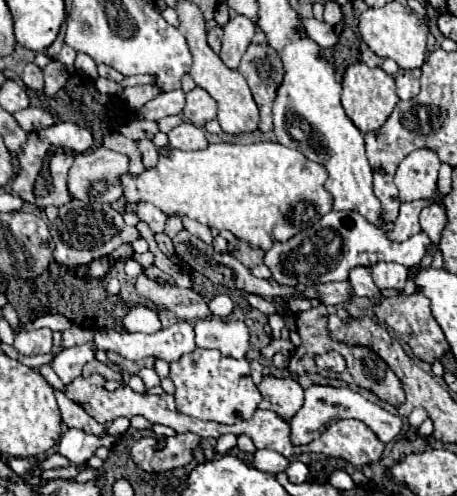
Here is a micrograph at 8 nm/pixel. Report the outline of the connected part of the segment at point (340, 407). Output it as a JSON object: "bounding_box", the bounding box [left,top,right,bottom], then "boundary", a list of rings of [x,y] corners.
{"bounding_box":[290,385,404,445],"boundary":[[[310,385],[306,389],[306,395],[304,395],[304,407],[292,417],[290,425],[292,425],[292,443],[294,445],[302,445],[302,443],[310,443],[314,441],[316,437],[320,437],[320,433],[332,423],[332,421],[338,421],[338,419],[360,419],[364,421],[378,437],[380,441],[384,443],[390,443],[394,441],[402,429],[404,429],[404,419],[398,417],[398,415],[392,415],[388,413],[386,409],[378,407],[376,403],[364,399],[358,391],[350,389],[350,387],[330,387],[330,385]]]}

